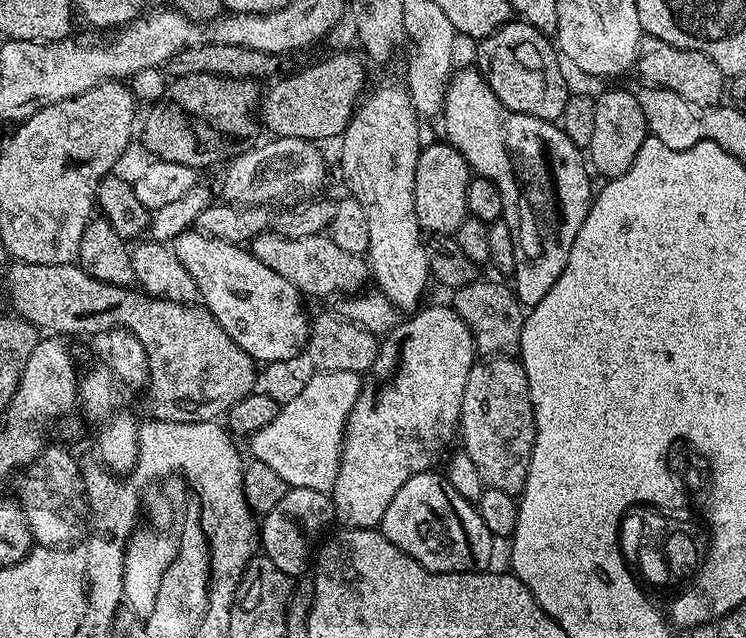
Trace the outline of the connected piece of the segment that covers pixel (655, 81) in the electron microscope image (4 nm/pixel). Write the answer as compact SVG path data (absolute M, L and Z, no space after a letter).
M645 35L640 42L640 54L636 57L635 67L645 76L649 85L657 88L668 88L678 94L684 103L704 110L709 106L721 103L720 95L726 92L726 77L718 70L718 66L706 54L686 50L678 46L670 46L670 42L662 42L657 36Z

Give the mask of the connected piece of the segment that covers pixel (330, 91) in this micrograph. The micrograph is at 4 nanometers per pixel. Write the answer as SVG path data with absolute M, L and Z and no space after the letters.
M336 52L285 80L277 79L277 84L265 94L264 101L260 104L260 120L272 131L271 135L313 142L335 141L343 136L353 112L356 111L356 105L366 92L365 61L357 56L351 56L348 52Z

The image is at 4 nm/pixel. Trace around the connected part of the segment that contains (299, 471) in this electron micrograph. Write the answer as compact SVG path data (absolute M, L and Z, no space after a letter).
M334 370L333 372L316 372L305 379L302 386L302 394L294 398L294 402L286 402L282 405L280 413L262 430L253 432L250 437L252 443L251 459L266 462L278 478L288 483L289 488L305 488L306 490L318 490L331 493L334 482L338 478L338 466L340 465L340 451L344 445L344 427L348 421L350 410L354 402L360 397L362 387L361 373L350 370Z

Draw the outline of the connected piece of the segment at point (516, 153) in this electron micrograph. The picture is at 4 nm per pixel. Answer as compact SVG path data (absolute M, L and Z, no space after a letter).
M472 66L462 69L461 72L460 69L453 71L448 87L444 89L443 120L444 132L448 135L445 136L447 143L453 144L462 154L462 158L466 158L469 169L476 176L486 178L494 182L494 186L498 186L504 211L502 220L510 226L514 242L514 291L517 300L524 306L542 302L542 298L550 294L550 286L558 282L562 270L566 270L570 246L574 246L574 238L578 238L578 230L582 230L582 222L594 196L594 188L588 185L589 169L581 149L577 148L574 142L570 142L570 138L566 138L559 123L539 120L530 114L518 114L502 106L494 90L490 90L487 79Z

